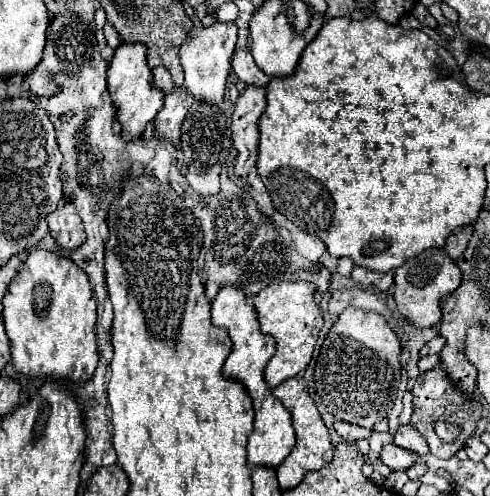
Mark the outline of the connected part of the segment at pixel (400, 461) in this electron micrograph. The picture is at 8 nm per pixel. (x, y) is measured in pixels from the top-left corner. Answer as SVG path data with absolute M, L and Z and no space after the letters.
M386 444L380 452L380 460L390 468L390 470L406 470L410 468L416 460L418 460L418 454L410 452L410 450L402 450L400 446L396 444Z

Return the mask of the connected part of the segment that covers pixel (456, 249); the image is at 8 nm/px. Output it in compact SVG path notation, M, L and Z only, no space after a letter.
M466 226L466 228L450 234L450 238L446 240L444 252L446 252L452 260L458 260L458 256L466 250L466 246L468 246L468 242L470 242L470 236L472 236L472 226Z

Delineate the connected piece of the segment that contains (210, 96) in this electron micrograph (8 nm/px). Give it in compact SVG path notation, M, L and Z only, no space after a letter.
M216 22L210 28L204 30L192 30L190 36L194 36L192 40L184 42L180 48L180 62L184 68L184 88L198 100L198 102L206 102L212 106L218 106L224 102L224 90L226 90L226 80L228 80L228 72L232 68L230 60L236 48L236 24L228 22L228 24L220 24Z

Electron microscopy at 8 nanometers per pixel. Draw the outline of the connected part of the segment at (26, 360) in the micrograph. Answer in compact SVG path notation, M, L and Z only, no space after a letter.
M32 250L28 260L20 266L18 274L10 282L4 294L4 324L6 334L10 338L12 366L18 374L24 376L40 376L40 378L68 378L76 384L86 384L92 380L98 366L98 346L96 346L96 294L88 282L88 276L82 268L78 268L72 260L48 252L48 250Z

